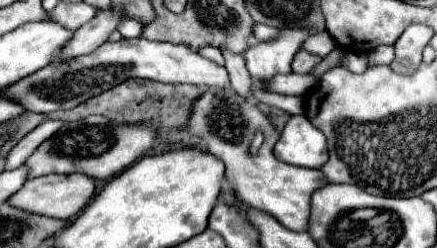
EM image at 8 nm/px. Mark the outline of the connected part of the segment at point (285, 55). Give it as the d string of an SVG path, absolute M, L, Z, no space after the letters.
M280 29L278 37L270 41L256 43L244 51L246 67L252 77L260 77L262 81L270 81L278 73L290 73L292 57L302 47L302 43L310 37L320 33L318 29Z

